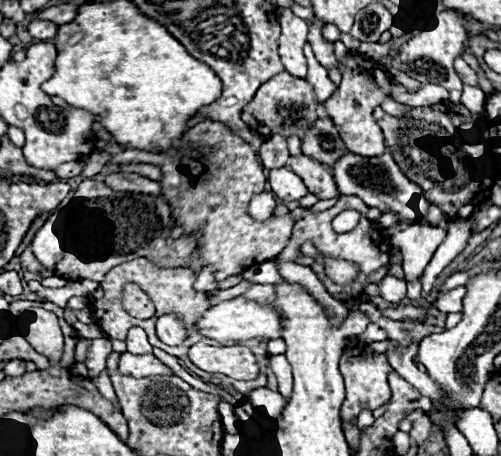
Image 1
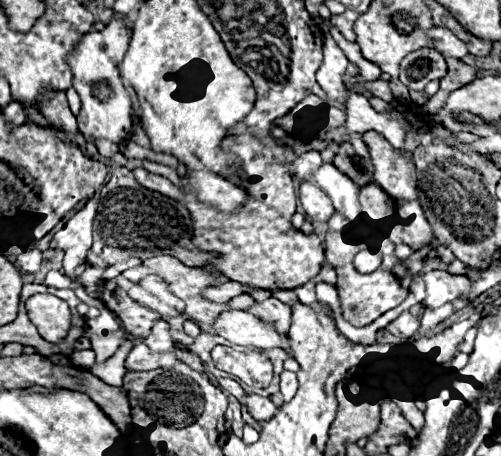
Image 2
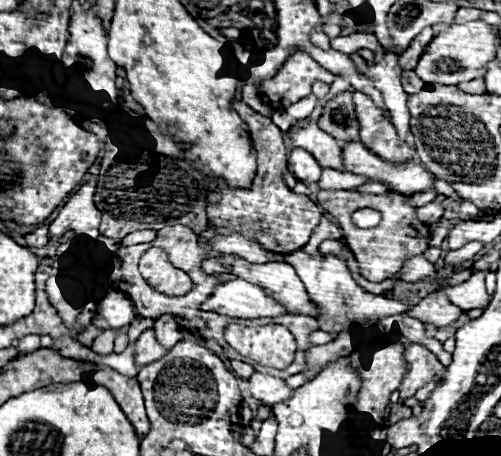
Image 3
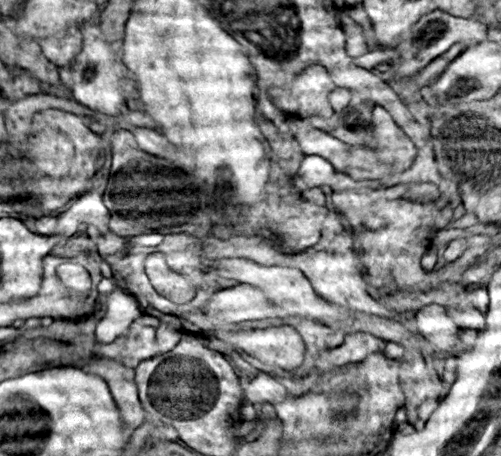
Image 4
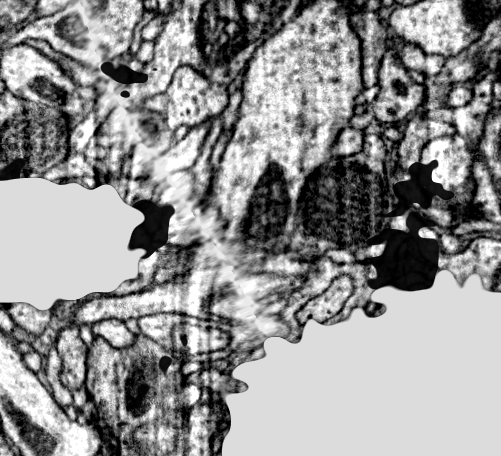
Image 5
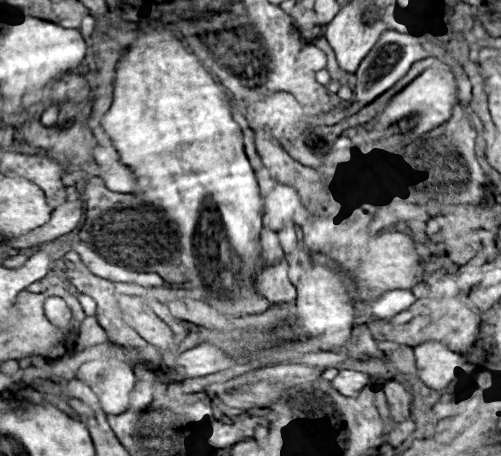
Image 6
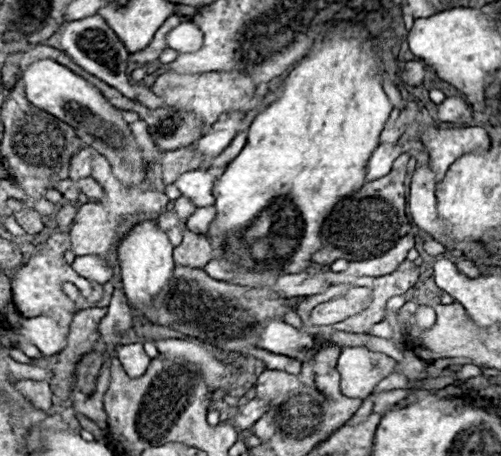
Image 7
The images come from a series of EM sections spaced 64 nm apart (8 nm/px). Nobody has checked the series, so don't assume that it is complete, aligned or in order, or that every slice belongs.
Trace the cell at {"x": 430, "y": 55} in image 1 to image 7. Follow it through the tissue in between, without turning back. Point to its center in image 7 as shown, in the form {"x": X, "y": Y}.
{"x": 51, "y": 88}

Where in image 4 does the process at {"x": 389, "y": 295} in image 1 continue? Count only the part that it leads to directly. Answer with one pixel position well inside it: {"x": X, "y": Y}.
{"x": 406, "y": 271}

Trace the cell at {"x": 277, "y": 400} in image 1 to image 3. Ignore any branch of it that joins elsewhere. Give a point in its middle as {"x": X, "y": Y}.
{"x": 269, "y": 390}

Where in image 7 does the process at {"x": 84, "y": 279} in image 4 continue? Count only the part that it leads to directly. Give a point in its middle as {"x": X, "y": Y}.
{"x": 424, "y": 317}

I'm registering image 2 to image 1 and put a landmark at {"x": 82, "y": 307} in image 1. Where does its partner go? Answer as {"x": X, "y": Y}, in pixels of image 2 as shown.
{"x": 100, "y": 297}

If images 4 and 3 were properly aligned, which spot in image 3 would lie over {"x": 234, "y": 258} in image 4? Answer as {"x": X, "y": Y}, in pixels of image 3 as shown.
{"x": 227, "y": 252}

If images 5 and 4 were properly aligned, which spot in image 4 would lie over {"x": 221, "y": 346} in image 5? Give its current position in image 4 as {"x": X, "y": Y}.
{"x": 250, "y": 351}

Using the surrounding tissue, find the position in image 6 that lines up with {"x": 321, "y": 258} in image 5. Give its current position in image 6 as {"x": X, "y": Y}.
{"x": 165, "y": 284}

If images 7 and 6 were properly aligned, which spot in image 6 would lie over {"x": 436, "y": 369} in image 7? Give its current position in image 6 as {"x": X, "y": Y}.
{"x": 42, "y": 368}

